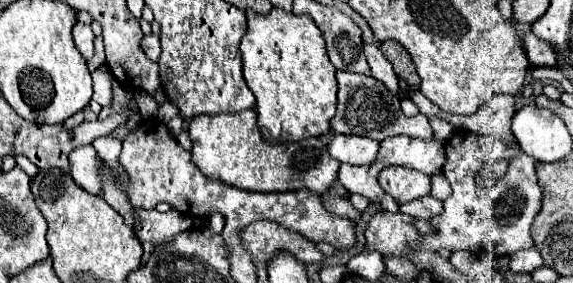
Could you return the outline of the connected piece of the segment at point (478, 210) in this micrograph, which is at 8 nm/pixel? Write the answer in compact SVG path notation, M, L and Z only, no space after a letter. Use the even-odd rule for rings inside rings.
M456 131L444 143L444 149L446 163L442 173L450 181L452 195L444 201L444 213L428 221L434 233L422 235L420 243L412 249L470 251L476 257L512 255L514 251L530 249L534 245L530 227L542 207L542 189L536 177L536 161L520 147L512 147L492 135L474 135L470 131ZM500 159L508 161L506 175L490 187L480 187L474 181L476 169L488 167L488 163Z

